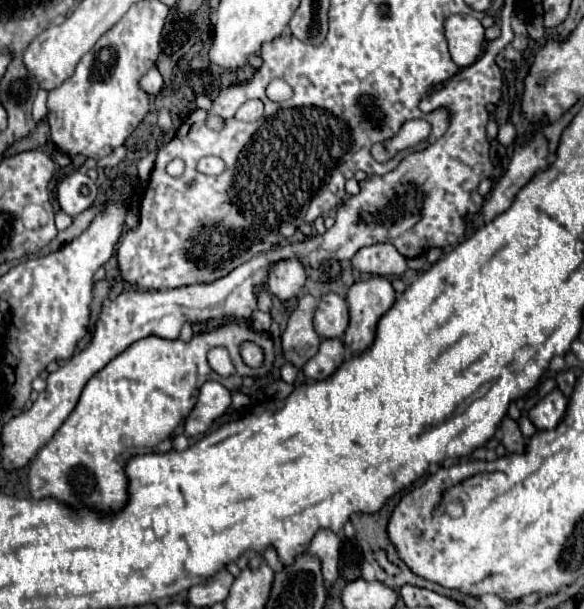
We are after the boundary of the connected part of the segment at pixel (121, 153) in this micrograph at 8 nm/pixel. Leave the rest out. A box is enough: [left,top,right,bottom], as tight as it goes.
[99,145,127,167]

